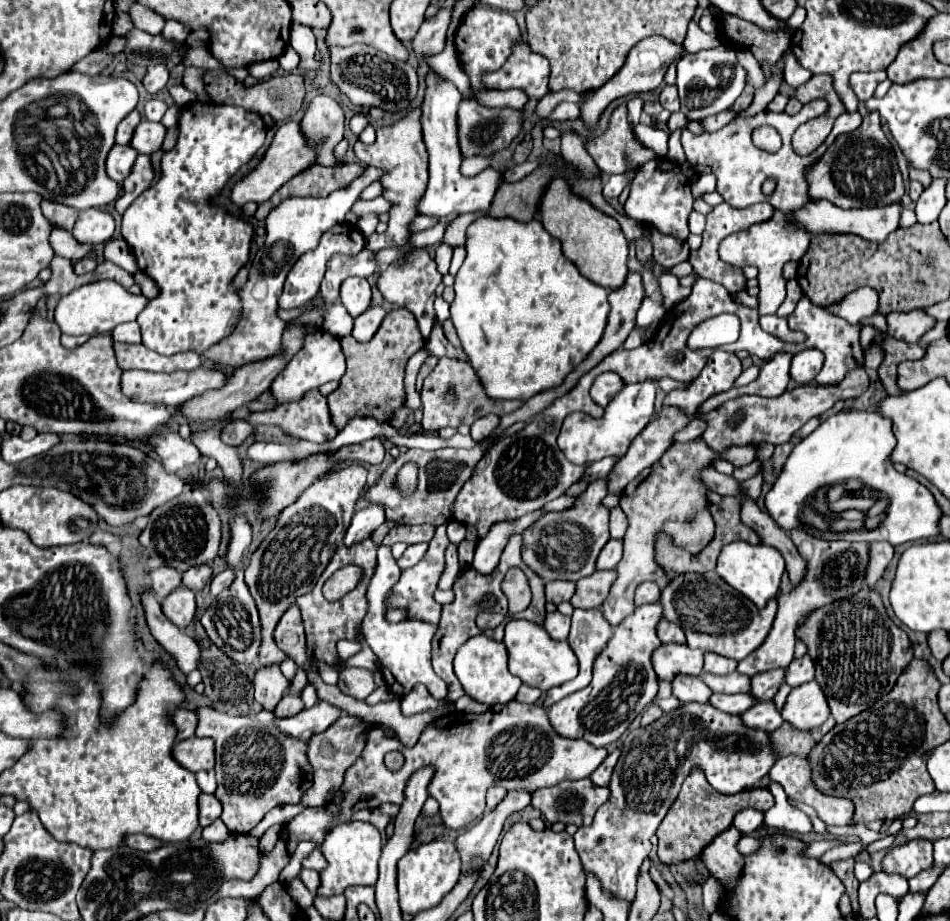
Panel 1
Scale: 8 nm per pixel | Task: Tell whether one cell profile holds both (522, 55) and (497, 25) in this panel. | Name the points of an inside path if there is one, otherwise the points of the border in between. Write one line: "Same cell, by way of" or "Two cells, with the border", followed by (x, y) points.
Two cells, with the border (485, 90), (481, 82), (481, 76), (485, 72), (500, 69), (509, 59), (513, 44), (523, 42)

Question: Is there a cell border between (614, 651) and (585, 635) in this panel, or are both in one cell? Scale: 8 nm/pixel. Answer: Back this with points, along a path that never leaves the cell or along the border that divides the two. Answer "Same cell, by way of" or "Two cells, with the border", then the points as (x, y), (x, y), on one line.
Two cells, with the border (550, 707), (560, 701), (560, 699), (566, 698), (568, 695), (589, 686), (593, 677), (593, 662), (612, 638), (615, 626)

